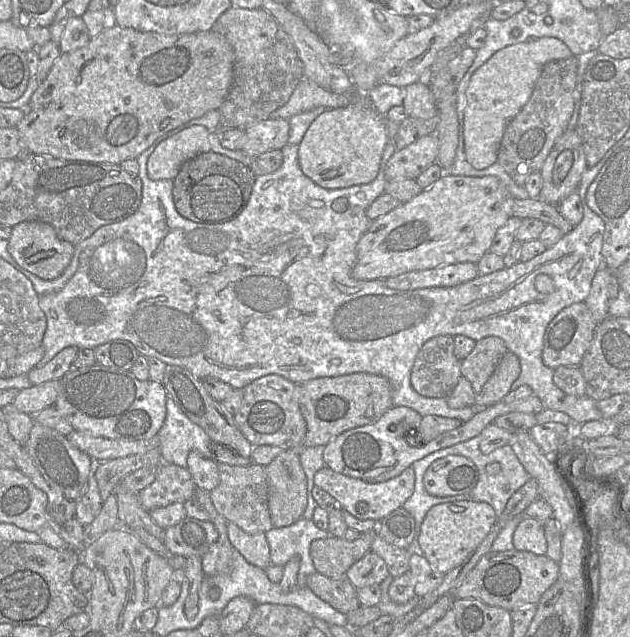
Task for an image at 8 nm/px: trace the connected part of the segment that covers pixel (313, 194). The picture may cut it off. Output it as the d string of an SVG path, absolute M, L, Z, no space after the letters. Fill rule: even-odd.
M212 110L212 111L207 112L202 117L192 119L189 122L187 122L183 125L180 125L177 128L174 128L173 130L170 130L170 131L162 134L160 137L158 137L146 150L144 150L136 158L138 161L138 164L139 164L139 171L138 171L137 175L140 177L141 182L142 182L142 201L141 201L140 207L138 208L137 212L134 213L132 216L130 216L120 222L107 224L107 225L99 227L89 237L85 238L84 240L82 240L79 243L77 243L76 245L74 245L74 254L71 259L71 262L61 276L59 276L55 279L52 279L52 280L44 280L44 279L39 278L35 274L25 270L21 266L16 267L16 269L19 272L21 272L23 275L25 275L28 278L33 280L32 281L33 288L37 292L37 294L40 296L39 305L40 305L40 308L42 309L42 311L44 312L44 314L46 316L46 320L47 320L46 330L45 330L45 334L44 334L43 341L42 341L42 346L44 348L44 354L43 354L43 357L41 358L41 360L36 364L35 367L40 368L40 367L44 366L56 354L58 354L61 350L63 350L66 347L74 346L74 347L77 347L78 349L85 349L85 348L94 349L97 346L105 344L112 340L127 340L127 341L130 341L137 348L137 350L140 354L143 354L147 357L155 357L155 358L161 360L162 362L166 363L167 365L183 367L183 368L187 369L188 371L190 371L194 377L196 377L200 380L207 378L207 377L212 377L217 380L221 380L221 381L231 385L233 387L233 389L242 389L245 386L247 386L249 383L251 383L252 381L254 381L260 377L263 377L265 375L269 375L269 374L280 375L280 376L286 378L287 380L292 381L295 384L302 384L304 382L307 382L307 381L315 379L315 378L336 377L336 376L342 376L342 375L357 373L357 372L380 375L380 376L386 377L391 383L392 401L393 401L394 406L405 406L405 407L411 408L411 409L415 410L416 412L418 412L422 417L427 416L427 415L437 415L437 416L442 416L442 417L458 419L458 420L461 420L463 423L466 423L475 415L475 413L478 409L476 409L475 407L465 407L465 408L454 409L454 408L449 407L449 405L447 404L446 398L426 397L426 396L423 396L423 395L419 394L418 392L416 392L416 390L412 387L411 381L410 381L410 376L411 376L412 367L414 365L414 361L416 359L416 356L417 356L419 350L423 346L423 344L435 336L450 335L450 336L454 337L456 335L464 335L475 341L478 341L478 340L488 337L488 336L496 336L496 337L501 338L505 342L505 344L508 348L508 351L510 351L510 352L514 353L516 356L518 356L519 361L520 361L521 373L520 373L519 377L512 384L511 390L515 390L522 385L529 386L532 389L533 394L541 400L541 402L544 406L544 409L550 409L550 410L555 410L555 411L559 411L559 412L564 412L570 416L570 418L573 420L573 422L576 425L581 425L587 421L599 420L599 419L603 418L601 411L597 407L597 401L593 400L592 398L588 397L587 395L573 396L573 395L566 394L559 387L556 386L556 384L553 381L554 369L551 369L544 364L543 359L542 359L542 352L543 352L543 345L544 345L544 334L545 334L545 331L546 331L549 323L565 307L568 307L574 303L584 302L586 300L586 298L588 297L590 290L591 290L593 278L594 278L596 272L603 266L602 245L603 245L603 234L604 234L604 230L605 230L605 224L604 224L604 221L602 220L602 218L588 206L588 204L586 202L586 195L587 195L589 186L593 183L593 181L595 180L596 176L598 175L600 169L604 166L604 164L607 162L607 159L612 154L613 147L611 147L606 152L604 157L596 165L594 165L593 167L587 167L586 170L582 173L581 180L580 180L580 183L577 188L577 192L580 196L580 199L581 199L581 202L583 205L583 218L582 218L581 222L577 226L575 226L569 233L565 234L561 238L560 241L558 241L553 246L547 248L547 250L545 250L542 254L539 254L536 257L534 257L531 260L526 261L526 262L519 261L512 267L509 267L509 268L505 267L502 270L499 270L499 271L496 271L496 272L493 272L493 273L487 274L487 275L479 275L478 277L476 277L473 280L470 280L468 282L465 282L463 284L460 284L460 285L454 286L454 287L432 287L432 288L422 288L422 289L415 289L415 290L396 290L396 289L389 288L385 284L383 279L356 280L351 275L352 269L357 260L357 244L358 244L360 238L368 231L368 229L370 228L372 221L373 221L367 216L366 211L367 211L368 207L373 203L373 201L375 201L381 194L383 194L385 192L385 186L387 183L387 180L385 177L385 168L386 167L382 167L379 170L377 177L368 184L354 185L354 186L350 186L350 187L346 187L346 188L339 188L339 189L326 189L326 188L323 188L323 187L317 185L315 182L313 182L310 178L308 178L302 172L302 170L299 166L299 159L298 159L299 144L296 145L296 144L288 143L284 148L281 149L283 152L283 161L282 161L282 165L280 166L280 168L273 173L259 175L255 178L252 192L251 192L251 195L249 197L247 204L234 218L232 218L232 216L230 216L230 217L227 217L228 221L218 220L218 221L215 221L214 223L210 223L210 224L196 223L194 221L191 221L191 220L183 217L182 215L180 215L178 213L178 211L175 207L173 195L172 195L173 180L171 180L171 179L152 180L149 178L148 172L147 172L147 160L148 160L149 156L151 155L151 153L154 151L154 149L157 147L157 145L160 142L162 142L163 140L173 136L174 134L178 133L179 131L181 131L189 126L192 126L192 125L202 125L205 128L207 128L209 131L215 130L217 137L219 137L219 141L220 141L221 134L225 130L230 128L227 126L221 126L221 114L220 114L219 110ZM540 274L547 274L552 278L552 280L555 284L555 290L552 293L543 293L543 292L540 292L536 288L536 278Z

